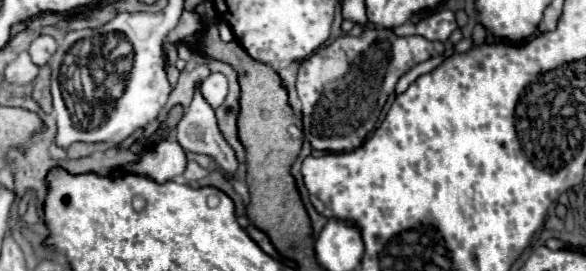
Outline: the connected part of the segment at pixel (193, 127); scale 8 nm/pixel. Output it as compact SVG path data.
M196 83L194 99L176 127L176 141L188 153L206 153L214 157L224 175L230 181L236 179L238 161L216 125L214 109L200 93L200 83Z

